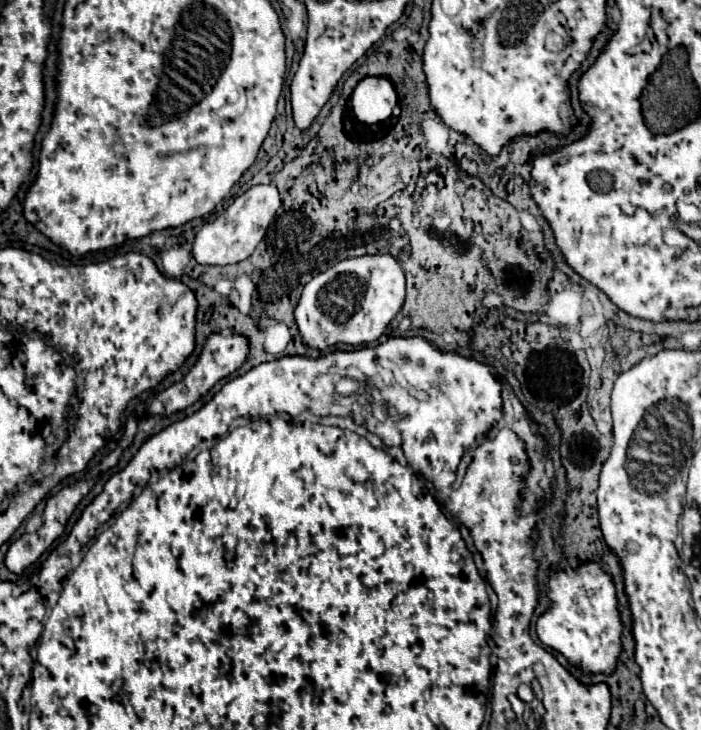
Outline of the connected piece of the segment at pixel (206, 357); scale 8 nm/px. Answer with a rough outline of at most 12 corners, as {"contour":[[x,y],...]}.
{"contour":[[243,334],[207,336],[189,372],[157,398],[185,410],[249,356]]}

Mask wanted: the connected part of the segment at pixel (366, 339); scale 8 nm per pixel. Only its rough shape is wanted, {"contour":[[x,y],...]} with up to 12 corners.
{"contour":[[391,254],[317,274],[295,320],[311,348],[375,342],[405,300]]}

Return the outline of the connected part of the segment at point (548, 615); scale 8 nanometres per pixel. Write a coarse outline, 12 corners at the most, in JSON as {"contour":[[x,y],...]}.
{"contour":[[599,564],[551,574],[545,646],[583,672],[615,670],[621,620]]}

